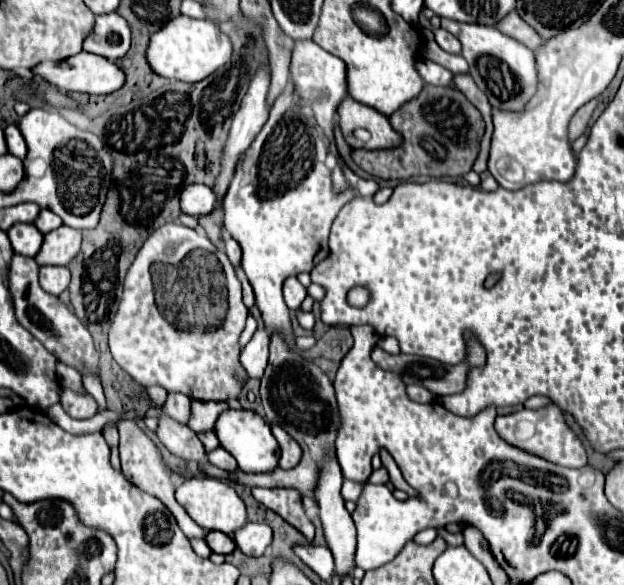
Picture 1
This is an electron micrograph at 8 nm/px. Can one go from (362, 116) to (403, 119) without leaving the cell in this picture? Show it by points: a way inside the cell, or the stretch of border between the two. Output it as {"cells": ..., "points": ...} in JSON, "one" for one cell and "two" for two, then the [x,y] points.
{"cells":"two","points":[[353,150],[366,149],[372,151],[400,147],[404,141],[403,136],[399,132],[395,131],[395,128],[391,125],[390,118]]}

